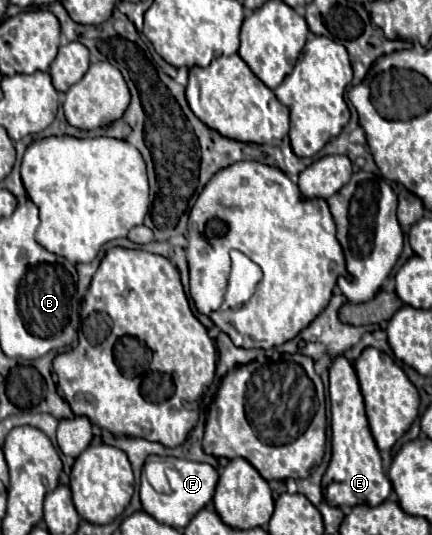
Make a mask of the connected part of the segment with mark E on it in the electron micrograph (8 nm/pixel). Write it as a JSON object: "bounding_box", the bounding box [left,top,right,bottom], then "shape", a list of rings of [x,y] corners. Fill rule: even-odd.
{"bounding_box":[322,355,392,507],"shape":[[[338,355],[330,367],[330,427],[332,427],[332,461],[322,477],[324,497],[334,507],[354,507],[354,505],[380,505],[392,491],[390,479],[384,475],[382,457],[374,443],[368,427],[364,399],[360,393],[358,377],[352,363]]]}

